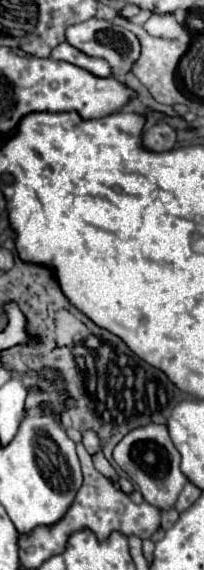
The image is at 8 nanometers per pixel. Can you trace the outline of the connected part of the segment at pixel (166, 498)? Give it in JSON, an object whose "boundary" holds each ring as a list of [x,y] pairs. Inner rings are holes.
{"boundary":[[[140,425],[140,429],[132,429],[132,433],[126,433],[114,447],[112,457],[130,475],[132,483],[138,485],[150,505],[156,505],[162,511],[174,507],[176,497],[186,485],[186,477],[180,471],[180,453],[170,441],[166,425]]]}

